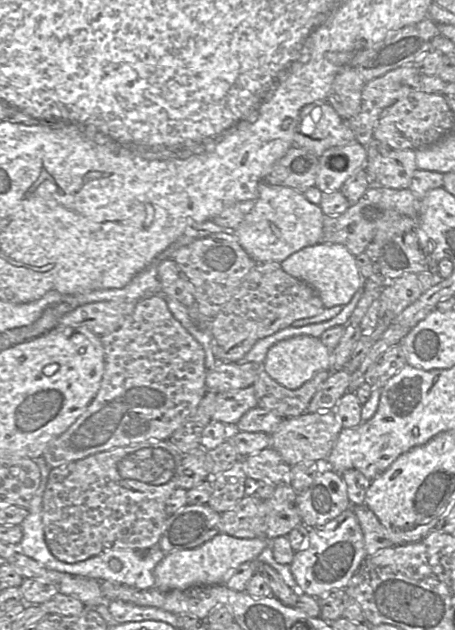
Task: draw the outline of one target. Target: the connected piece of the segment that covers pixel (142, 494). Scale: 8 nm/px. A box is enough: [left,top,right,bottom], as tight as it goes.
[42,440,183,563]

